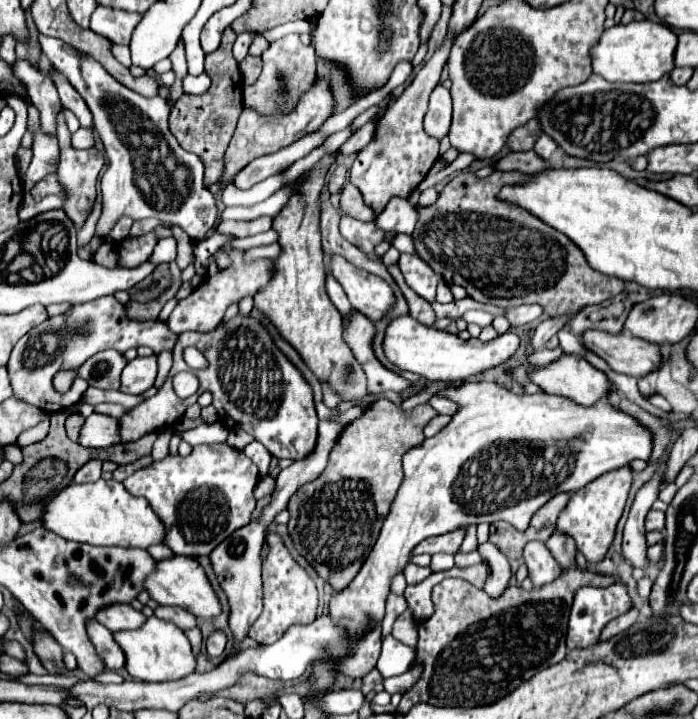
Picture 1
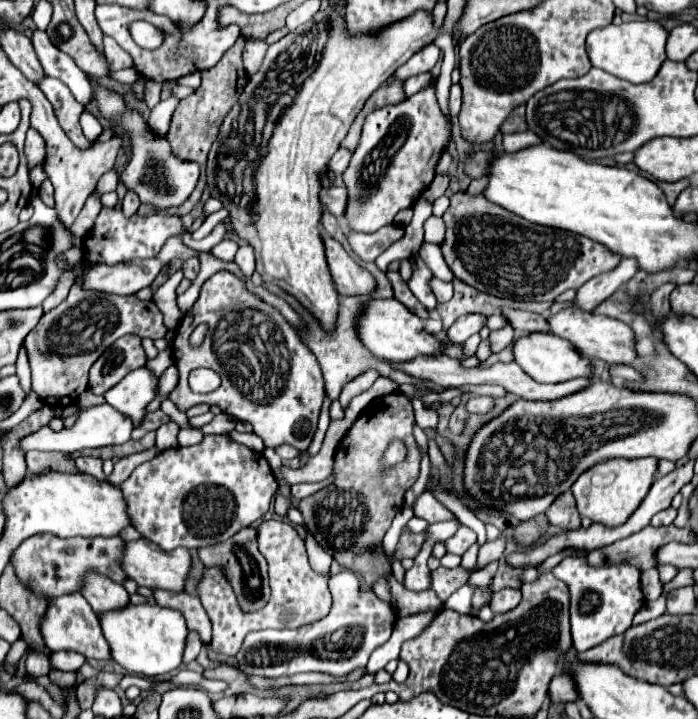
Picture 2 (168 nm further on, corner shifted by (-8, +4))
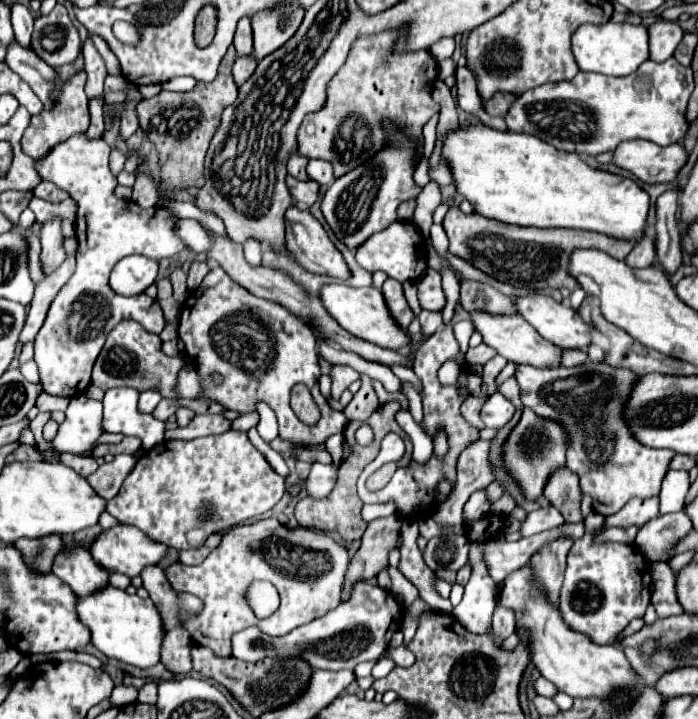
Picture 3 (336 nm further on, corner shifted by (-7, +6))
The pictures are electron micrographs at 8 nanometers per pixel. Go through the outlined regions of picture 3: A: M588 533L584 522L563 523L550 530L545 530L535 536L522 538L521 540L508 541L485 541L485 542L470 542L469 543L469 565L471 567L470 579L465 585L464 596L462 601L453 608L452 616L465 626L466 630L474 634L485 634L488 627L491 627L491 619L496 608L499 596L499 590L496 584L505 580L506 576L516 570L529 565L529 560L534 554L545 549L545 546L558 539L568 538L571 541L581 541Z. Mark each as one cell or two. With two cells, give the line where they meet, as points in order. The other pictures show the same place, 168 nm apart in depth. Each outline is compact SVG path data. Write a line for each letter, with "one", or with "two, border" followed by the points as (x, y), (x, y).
A: two, border (485, 542), (483, 549), (486, 568), (496, 583)

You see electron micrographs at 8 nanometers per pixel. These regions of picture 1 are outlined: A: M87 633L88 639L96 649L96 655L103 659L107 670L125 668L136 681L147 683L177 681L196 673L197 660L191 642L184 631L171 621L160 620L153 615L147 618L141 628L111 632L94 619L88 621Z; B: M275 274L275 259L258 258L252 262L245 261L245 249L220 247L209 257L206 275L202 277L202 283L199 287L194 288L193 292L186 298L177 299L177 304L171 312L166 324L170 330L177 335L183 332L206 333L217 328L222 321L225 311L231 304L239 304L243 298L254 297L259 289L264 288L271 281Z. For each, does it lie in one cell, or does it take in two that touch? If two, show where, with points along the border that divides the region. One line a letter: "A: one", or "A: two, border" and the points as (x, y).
A: two, border (114, 632), (114, 640), (125, 657), (125, 667)
B: one

